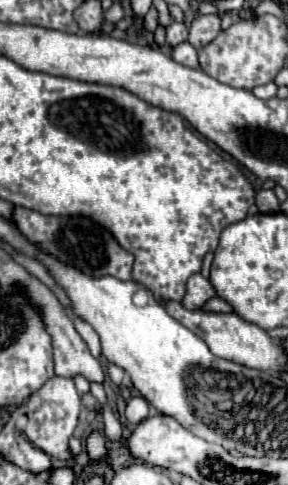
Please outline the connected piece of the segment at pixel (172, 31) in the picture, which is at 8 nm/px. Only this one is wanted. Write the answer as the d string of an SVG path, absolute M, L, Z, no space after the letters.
M174 21L172 25L166 27L166 45L170 49L174 49L176 45L180 45L184 41L188 41L188 29L186 29L186 25Z

